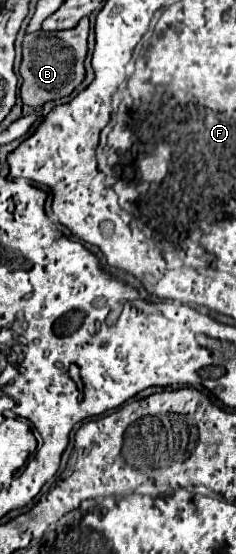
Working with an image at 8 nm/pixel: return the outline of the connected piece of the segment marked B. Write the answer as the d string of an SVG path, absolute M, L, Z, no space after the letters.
M83 17L75 29L65 31L39 31L27 33L23 39L23 61L19 73L23 77L21 99L29 107L41 107L45 101L59 99L69 95L85 77L85 55L87 55L87 35L89 35L89 17Z

